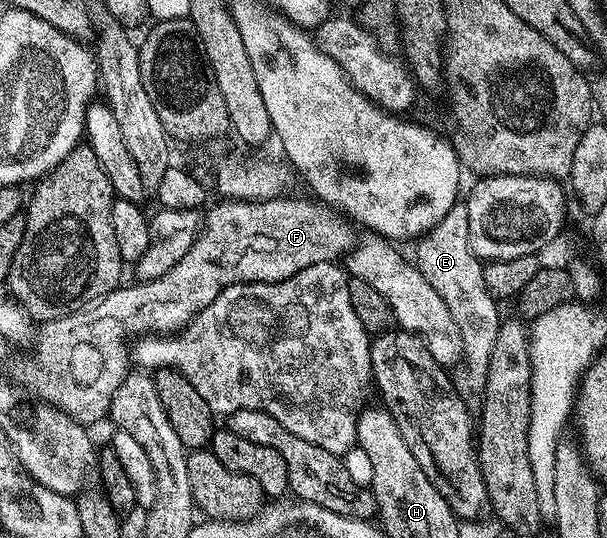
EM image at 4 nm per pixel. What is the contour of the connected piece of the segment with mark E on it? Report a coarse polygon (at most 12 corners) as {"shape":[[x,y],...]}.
{"shape":[[467,204],[416,238],[471,384],[484,386],[503,317],[471,251]]}

